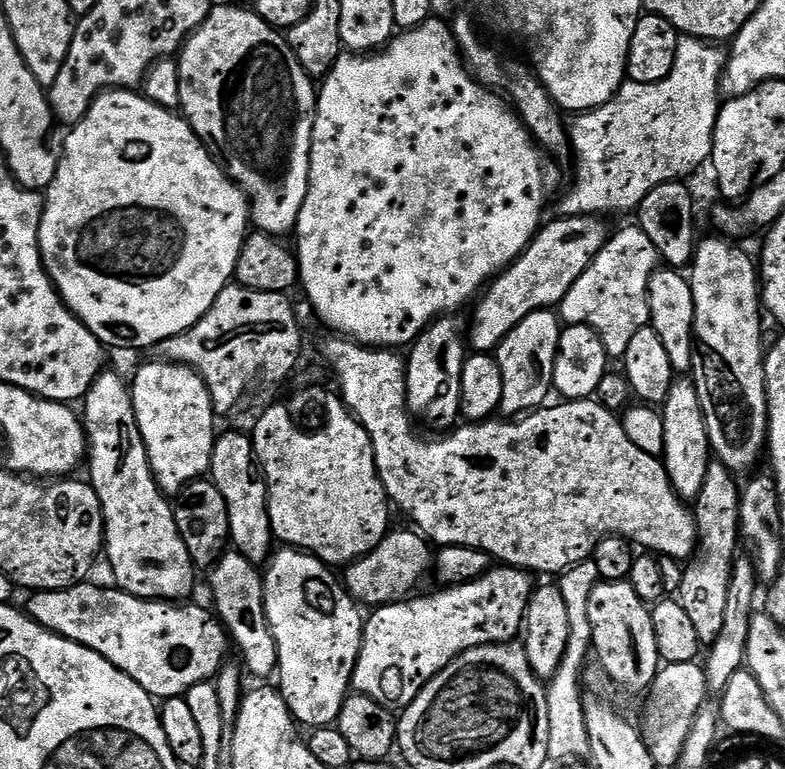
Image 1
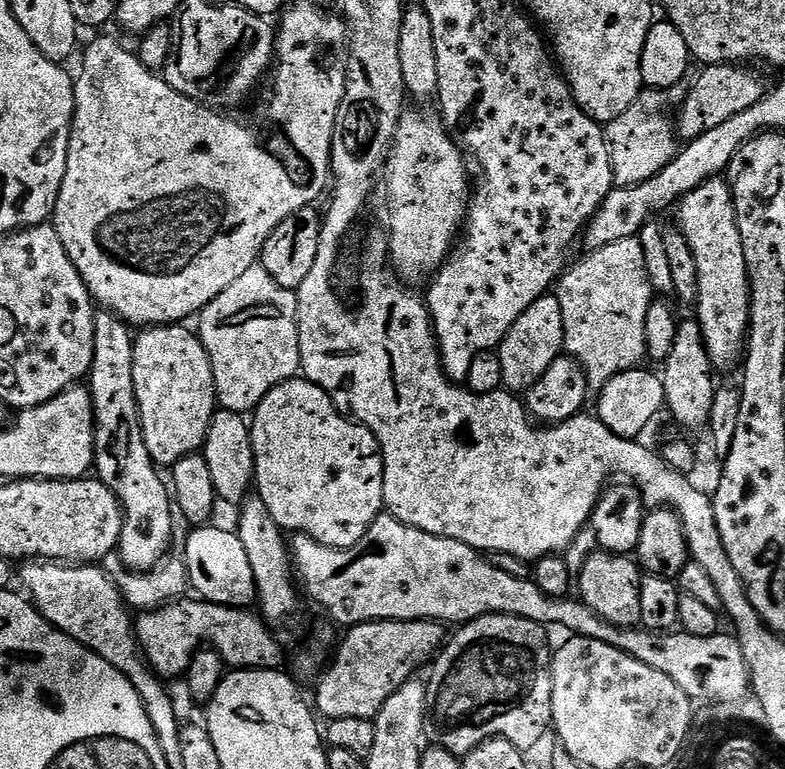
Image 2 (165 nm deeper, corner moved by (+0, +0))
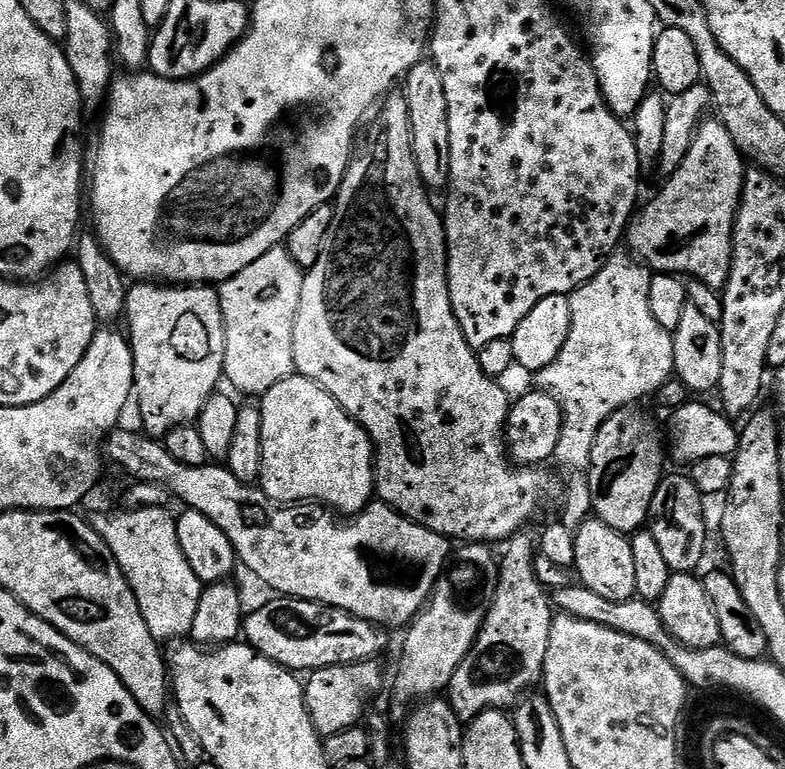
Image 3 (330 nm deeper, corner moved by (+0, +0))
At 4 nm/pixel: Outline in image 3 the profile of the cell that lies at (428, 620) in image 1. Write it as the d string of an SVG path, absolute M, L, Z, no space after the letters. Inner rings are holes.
M363 660L357 664L335 664L329 668L317 668L307 677L304 684L306 706L314 730L321 738L357 727L365 719L369 711L368 703L372 696L379 694L380 687L384 684L384 672L378 665L376 660Z

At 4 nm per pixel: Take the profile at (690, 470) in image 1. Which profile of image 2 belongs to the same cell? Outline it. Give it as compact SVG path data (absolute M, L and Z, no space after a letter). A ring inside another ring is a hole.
M695 318L681 319L676 330L674 350L670 358L663 361L662 375L666 386L664 399L667 411L684 428L704 428L710 418L710 406L714 406L714 394L718 387L704 335L700 333L700 321Z

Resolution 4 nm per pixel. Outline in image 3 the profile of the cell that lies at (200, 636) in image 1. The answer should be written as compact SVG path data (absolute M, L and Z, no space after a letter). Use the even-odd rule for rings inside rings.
M272 599L276 600L253 612L251 609L245 615L242 636L257 652L289 672L311 674L317 668L329 668L335 664L376 660L388 648L389 633L381 625L371 624L346 610L309 600Z

